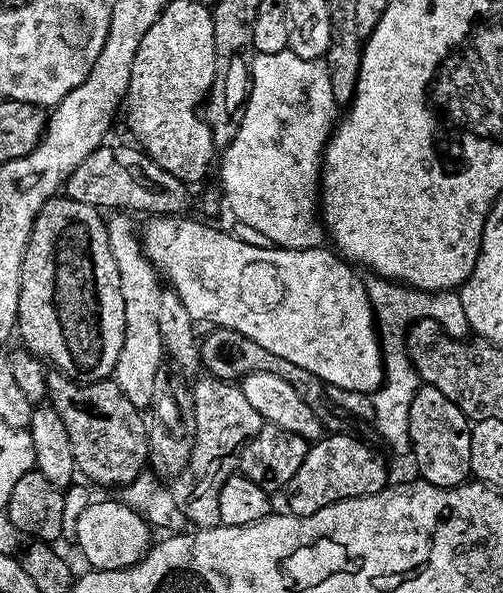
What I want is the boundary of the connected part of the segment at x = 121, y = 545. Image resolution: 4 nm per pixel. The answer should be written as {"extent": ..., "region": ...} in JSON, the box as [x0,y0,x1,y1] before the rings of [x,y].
{"extent":[75,500,151,570],"region":[[[93,500],[79,516],[75,544],[94,570],[128,570],[140,562],[150,549],[149,533],[151,533],[149,523],[124,502]]]}

